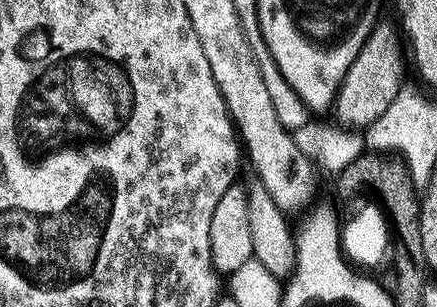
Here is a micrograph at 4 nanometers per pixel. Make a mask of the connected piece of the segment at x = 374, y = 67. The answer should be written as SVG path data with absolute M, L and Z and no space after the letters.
M387 20L380 21L339 88L333 109L333 116L336 116L338 125L351 130L366 130L389 110L405 86L403 52L406 58L405 42L400 27Z

